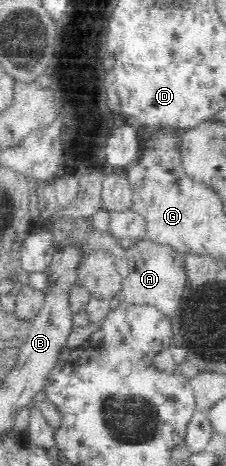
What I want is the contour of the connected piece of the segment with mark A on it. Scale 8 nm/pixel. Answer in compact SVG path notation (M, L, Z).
M140 241L132 249L124 253L120 261L115 261L122 278L122 287L118 301L130 305L154 305L164 315L174 315L180 305L180 295L186 283L184 267L176 259L176 255L162 245L154 245L150 241Z

